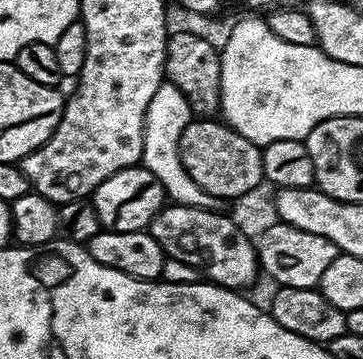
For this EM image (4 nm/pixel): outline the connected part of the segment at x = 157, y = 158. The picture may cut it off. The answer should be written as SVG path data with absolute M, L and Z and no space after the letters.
M167 80L162 82L159 92L151 96L151 104L147 104L145 113L145 131L143 132L143 152L140 165L148 168L151 176L159 180L165 189L165 197L170 203L179 206L198 206L204 210L217 210L219 199L203 192L191 176L187 176L187 168L183 168L183 160L179 156L179 140L183 136L183 128L194 117L193 109L187 104L187 96L175 88Z

